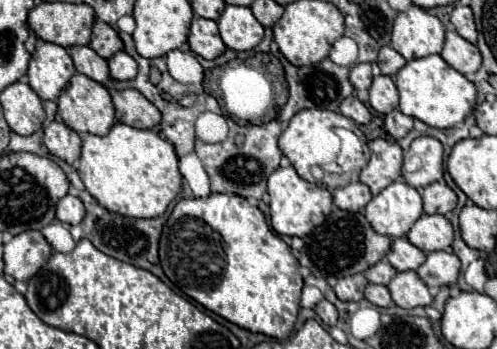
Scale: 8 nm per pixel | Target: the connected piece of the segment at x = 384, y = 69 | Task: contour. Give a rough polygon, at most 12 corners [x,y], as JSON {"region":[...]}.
{"region":[[389,45],[381,47],[377,65],[393,77],[407,63]]}

